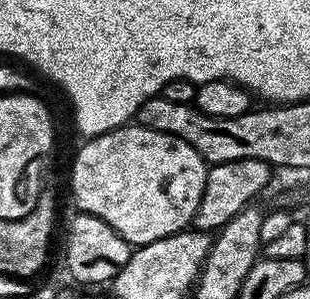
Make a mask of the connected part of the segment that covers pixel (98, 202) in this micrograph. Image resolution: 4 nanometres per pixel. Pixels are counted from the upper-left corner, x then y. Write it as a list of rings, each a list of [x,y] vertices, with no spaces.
[[[127,123],[111,133],[89,138],[85,144],[75,155],[74,170],[70,173],[74,201],[81,212],[104,219],[104,223],[108,223],[108,227],[112,227],[112,231],[120,234],[131,247],[181,233],[193,222],[200,195],[204,191],[208,165],[195,149],[184,143],[184,139],[176,139],[171,133],[148,131],[137,123]]]

